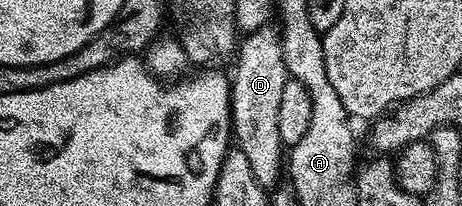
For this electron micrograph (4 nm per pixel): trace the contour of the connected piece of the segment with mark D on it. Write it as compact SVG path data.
M272 23L264 24L248 33L236 46L237 65L231 71L229 89L229 113L231 115L231 136L235 147L243 150L251 171L259 186L267 190L283 180L283 145L279 138L279 105L283 86L291 79L283 62L281 33Z

